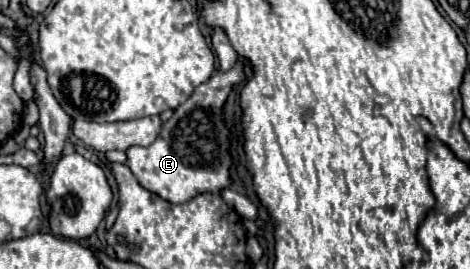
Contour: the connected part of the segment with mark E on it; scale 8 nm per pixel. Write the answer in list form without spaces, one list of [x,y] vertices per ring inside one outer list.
[[[238,59],[230,71],[216,71],[210,81],[198,85],[188,101],[174,109],[174,115],[162,125],[158,139],[150,147],[130,147],[126,165],[140,185],[168,203],[186,203],[200,193],[220,193],[232,185],[230,167],[230,129],[224,123],[224,105],[232,89],[246,79],[244,61]]]

